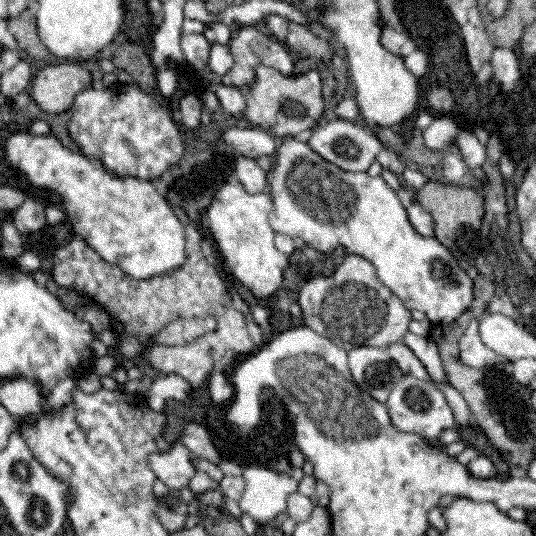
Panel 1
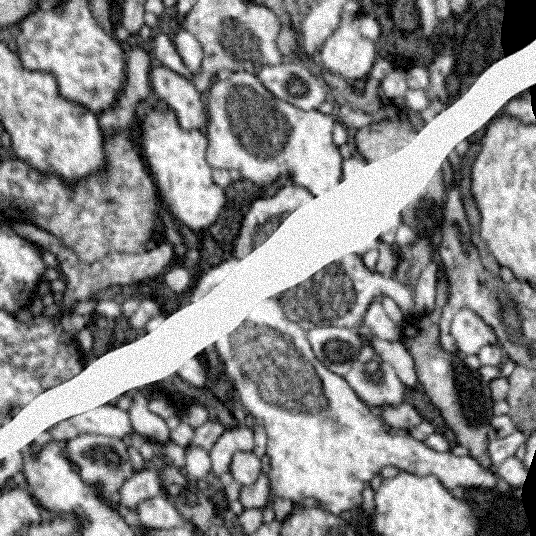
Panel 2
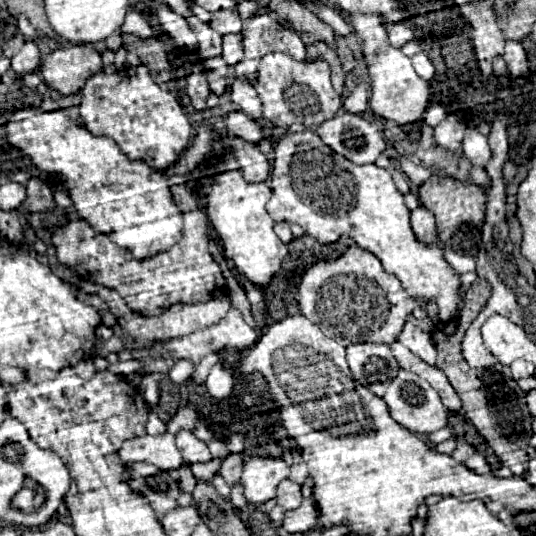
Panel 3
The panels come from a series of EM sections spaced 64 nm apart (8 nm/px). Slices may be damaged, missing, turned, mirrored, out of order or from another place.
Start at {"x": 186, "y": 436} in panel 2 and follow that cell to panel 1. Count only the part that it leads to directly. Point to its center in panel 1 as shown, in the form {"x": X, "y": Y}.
{"x": 202, "y": 483}

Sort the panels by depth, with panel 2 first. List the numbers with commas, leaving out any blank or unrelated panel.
2, 3, 1

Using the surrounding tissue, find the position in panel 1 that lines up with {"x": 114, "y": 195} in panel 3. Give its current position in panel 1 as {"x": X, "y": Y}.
{"x": 109, "y": 210}

